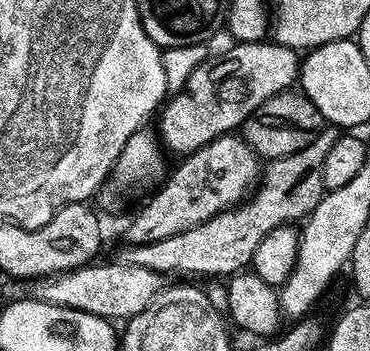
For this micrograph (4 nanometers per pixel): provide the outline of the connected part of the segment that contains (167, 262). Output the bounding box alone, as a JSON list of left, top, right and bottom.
[127,125,338,277]

